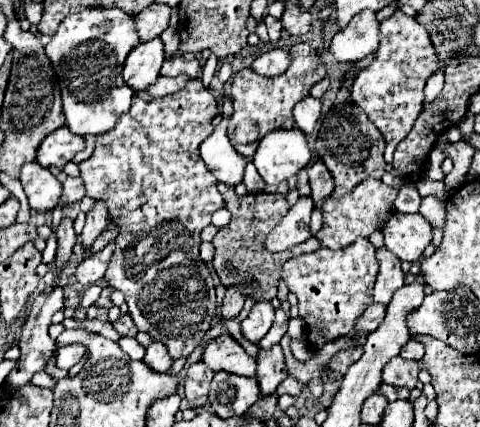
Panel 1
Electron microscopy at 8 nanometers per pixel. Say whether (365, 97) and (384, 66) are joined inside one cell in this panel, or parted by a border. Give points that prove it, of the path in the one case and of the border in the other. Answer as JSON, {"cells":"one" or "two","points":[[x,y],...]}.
{"cells":"one","points":[[373,80]]}

